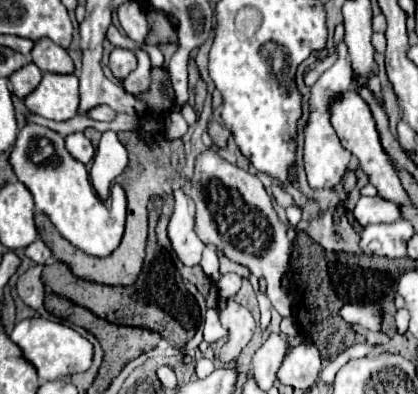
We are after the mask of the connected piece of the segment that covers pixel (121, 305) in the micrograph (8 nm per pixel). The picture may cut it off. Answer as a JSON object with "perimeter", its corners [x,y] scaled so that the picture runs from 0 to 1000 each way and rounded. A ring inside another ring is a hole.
{"perimeter":[[[380,500],[356,510],[352,530],[356,530],[356,602],[361,607],[356,607],[356,622],[352,622],[342,688],[337,688],[333,708],[318,723],[309,723],[309,728],[266,728],[266,723],[237,723],[237,718],[222,718],[222,713],[189,708],[146,662],[132,662],[127,673],[112,673],[103,683],[103,718],[117,723],[136,749],[160,754],[160,759],[170,759],[175,769],[184,769],[194,779],[208,779],[213,789],[232,794],[237,805],[246,805],[266,820],[366,835],[366,840],[385,845],[385,855],[400,860],[409,881],[433,886],[433,881],[443,881],[447,855],[457,860],[467,850],[481,805],[476,805],[471,764],[443,734],[438,708],[433,708],[428,688],[419,683],[404,637],[395,637],[371,607],[371,571],[376,571],[385,525],[390,525],[390,510]],[[376,774],[385,774],[385,779],[376,779]],[[404,794],[414,794],[414,805]]]}

